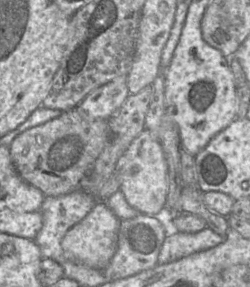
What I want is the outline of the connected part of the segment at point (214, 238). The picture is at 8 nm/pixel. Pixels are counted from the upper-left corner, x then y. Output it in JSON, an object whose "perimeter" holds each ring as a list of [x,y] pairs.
{"perimeter":[[[208,227],[196,233],[177,232],[166,236],[157,262],[158,264],[171,263],[191,254],[211,249],[223,241],[224,237]]]}

